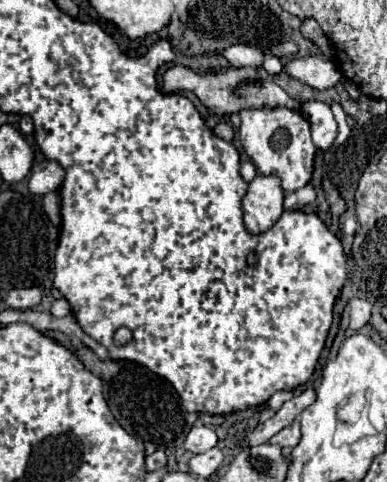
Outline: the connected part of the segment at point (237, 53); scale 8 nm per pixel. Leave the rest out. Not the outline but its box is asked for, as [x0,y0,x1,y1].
[223,45,263,67]

